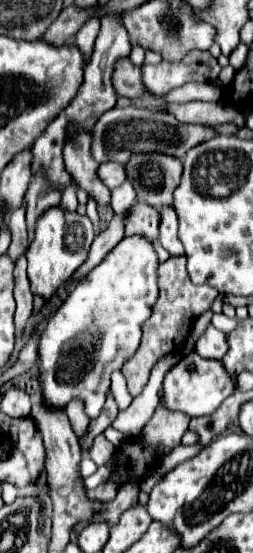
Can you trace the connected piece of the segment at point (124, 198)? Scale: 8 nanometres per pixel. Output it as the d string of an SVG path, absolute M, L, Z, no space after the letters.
M125 181L121 187L111 189L111 207L115 213L123 213L127 211L127 207L135 201L135 189L129 185L129 181Z

